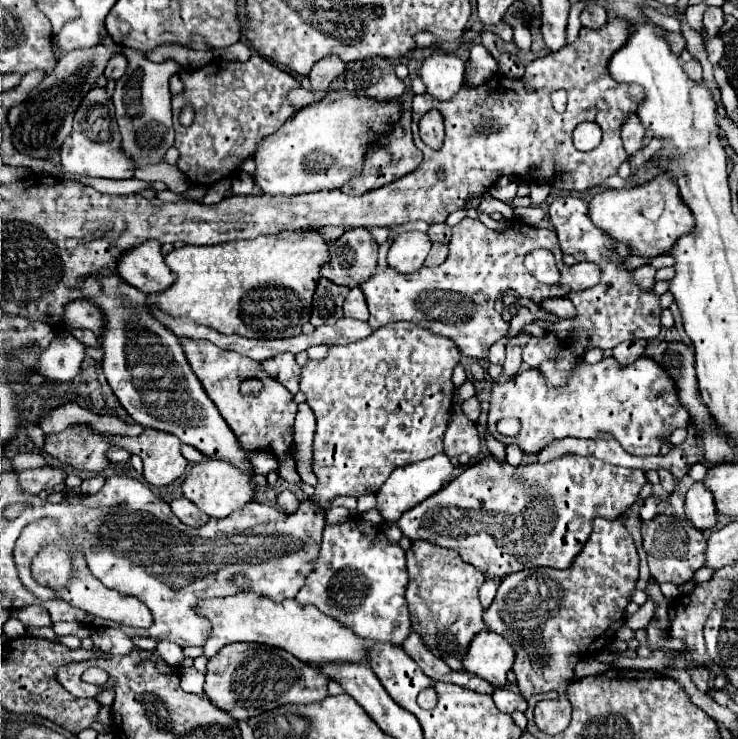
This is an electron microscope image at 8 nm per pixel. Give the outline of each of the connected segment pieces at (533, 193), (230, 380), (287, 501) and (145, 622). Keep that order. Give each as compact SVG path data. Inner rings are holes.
M532 183L530 185L530 201L532 205L540 205L550 193L550 185L542 185L542 183Z
M182 339L184 353L196 377L200 379L202 387L206 389L208 397L216 403L220 415L234 431L244 451L264 451L268 449L278 459L284 455L292 455L294 451L294 417L296 417L296 403L292 401L292 393L280 385L274 377L264 373L258 361L252 361L240 353L220 349L204 339ZM248 377L258 377L264 381L264 391L260 395L244 397L240 393L240 381Z
M282 491L278 493L278 507L284 511L284 513L296 513L300 501L296 499L296 495L292 491Z
M81 551L74 553L74 563L72 565L76 567L76 573L70 579L70 591L60 591L60 599L68 601L70 605L80 607L80 609L84 609L84 611L88 611L96 617L110 619L110 621L116 621L120 625L140 627L140 629L148 629L152 625L152 613L144 603L140 603L136 597L126 597L126 595L120 595L118 591L106 589L96 577L90 575L90 571L86 569L86 562Z

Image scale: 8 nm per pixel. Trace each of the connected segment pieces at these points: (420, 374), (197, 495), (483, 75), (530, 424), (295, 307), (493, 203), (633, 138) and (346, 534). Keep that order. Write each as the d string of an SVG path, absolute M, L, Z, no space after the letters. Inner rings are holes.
M398 321L398 323L390 323L386 327L380 327L372 333L372 337L366 337L364 341L356 341L352 345L330 345L328 347L328 355L320 361L310 359L304 367L302 367L302 375L300 375L300 391L306 395L306 403L308 407L314 411L316 415L316 433L314 433L314 475L318 477L318 485L316 485L316 497L314 501L320 507L330 507L330 499L338 497L338 495L352 495L352 497L360 497L366 493L376 493L382 483L390 477L390 473L396 467L404 467L408 463L416 463L428 457L434 457L436 453L442 453L444 449L444 431L448 427L448 419L450 419L450 411L452 411L452 395L454 395L454 383L452 383L452 369L454 365L460 361L460 349L456 349L454 341L434 335L428 329L422 329L420 325L412 325L408 321Z
M210 459L210 461L196 463L190 469L190 475L182 483L182 491L184 491L184 497L190 499L192 503L196 503L198 509L204 511L208 517L228 517L234 511L238 511L244 505L254 501L256 487L254 487L252 475L248 471L238 469L228 461Z
M472 43L470 59L466 63L466 85L478 85L486 79L490 79L494 73L498 73L496 59L490 55L490 51L482 43Z
M606 357L596 365L578 361L572 373L568 375L568 381L560 387L548 385L544 381L544 373L538 373L538 369L520 371L510 381L492 385L492 401L488 415L488 431L492 433L492 437L504 445L518 445L526 453L538 453L552 441L576 437L576 439L616 439L632 455L658 455L660 439L668 439L674 429L686 427L688 423L690 417L688 411L678 401L674 381L670 381L668 373L648 357L640 357L626 367L620 367L618 361L612 357ZM504 417L520 419L522 429L516 437L504 437L496 431L496 423Z
M316 231L292 233L288 237L264 235L218 245L184 245L164 257L164 263L176 273L176 281L166 291L156 293L156 307L172 317L188 317L196 325L206 325L222 335L244 335L252 339L294 337L300 335L300 327L310 319L320 265L326 261L328 243Z
M489 193L483 195L483 200L480 205L480 211L483 211L488 215L491 215L492 213L499 211L507 220L512 219L513 216L512 207L492 197Z
M636 113L628 115L626 121L624 121L624 125L622 125L622 141L624 141L624 149L626 149L628 155L632 155L632 153L636 153L638 149L642 149L642 143L640 143L640 141L642 141L644 133L646 133L646 131L644 131L644 127L640 125Z
M362 519L326 527L318 557L312 563L314 569L296 595L300 605L318 607L366 639L402 645L410 633L410 615L404 599L408 585L406 557L398 545L386 541L382 529Z

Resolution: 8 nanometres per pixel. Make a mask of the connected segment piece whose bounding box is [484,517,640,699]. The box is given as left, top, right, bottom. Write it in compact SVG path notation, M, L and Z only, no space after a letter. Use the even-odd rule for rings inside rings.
M596 517L586 545L574 557L568 569L562 571L552 567L532 567L510 573L502 579L492 605L484 611L484 621L488 629L502 633L512 643L516 651L512 671L516 673L516 683L526 699L544 691L558 691L562 695L574 675L572 659L606 651L606 647L610 647L616 631L624 625L624 609L630 603L630 595L636 587L638 567L640 559L626 527L620 521Z

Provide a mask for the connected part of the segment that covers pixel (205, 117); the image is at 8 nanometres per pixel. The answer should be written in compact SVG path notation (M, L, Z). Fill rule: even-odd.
M252 55L244 63L218 59L202 69L182 73L180 79L184 91L172 97L176 129L174 147L180 151L176 167L196 185L210 187L224 177L236 175L240 163L254 155L258 141L278 131L296 111L288 103L286 93L300 83L260 55ZM186 105L192 105L194 109L194 121L190 127L180 125L178 121Z

